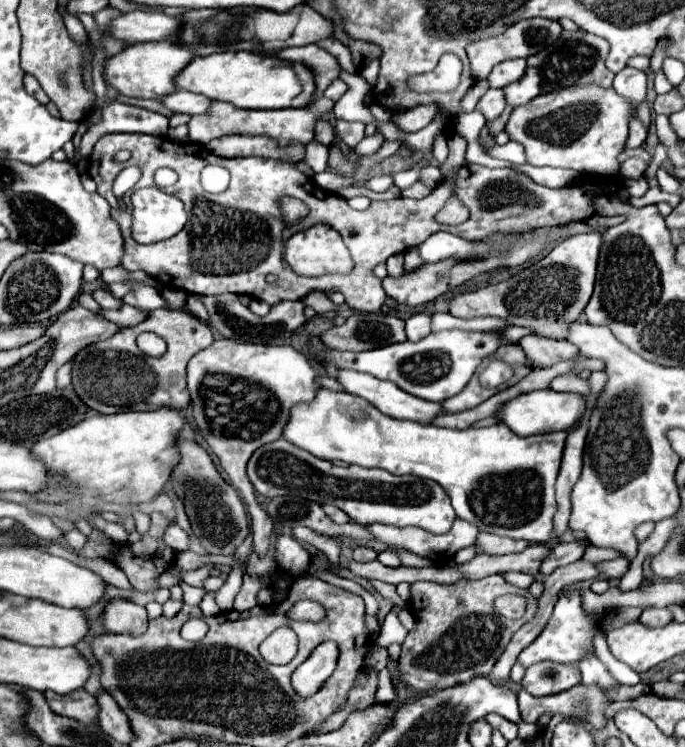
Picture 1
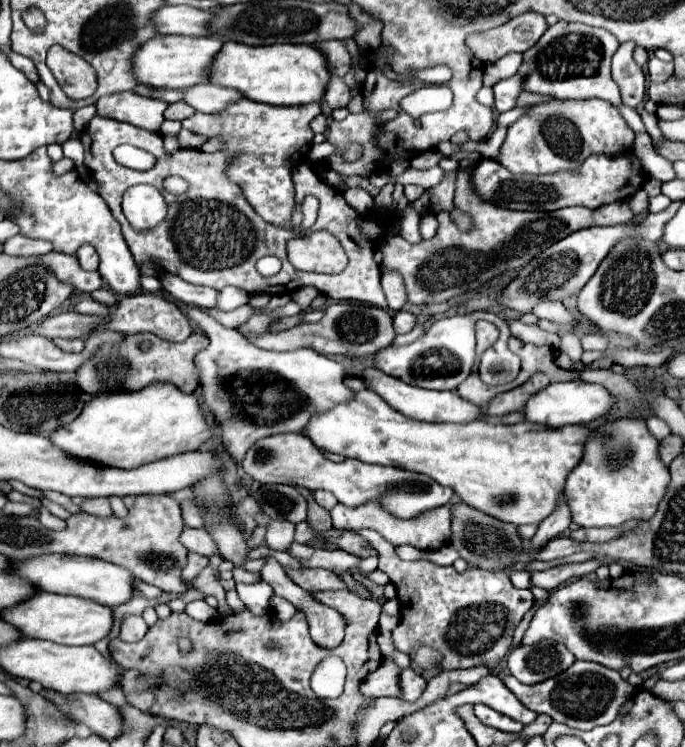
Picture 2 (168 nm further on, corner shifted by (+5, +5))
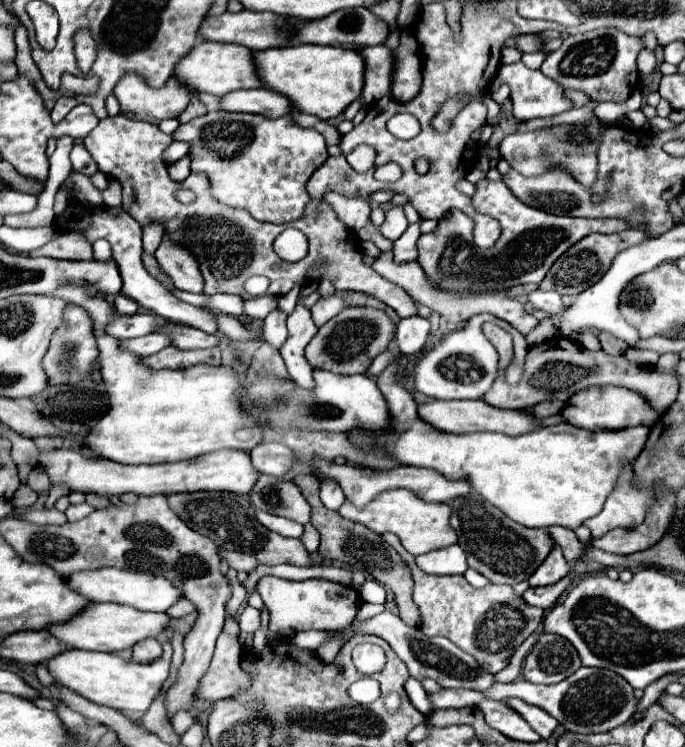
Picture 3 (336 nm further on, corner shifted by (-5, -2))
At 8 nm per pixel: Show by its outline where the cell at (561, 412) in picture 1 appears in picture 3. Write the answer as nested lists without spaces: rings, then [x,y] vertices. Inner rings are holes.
[[[591,387],[575,393],[565,407],[561,409],[561,415],[565,423],[583,427],[589,431],[601,431],[601,429],[625,429],[635,425],[649,425],[651,421],[657,421],[659,415],[645,405],[645,399],[639,397],[639,393],[631,393],[623,387]]]

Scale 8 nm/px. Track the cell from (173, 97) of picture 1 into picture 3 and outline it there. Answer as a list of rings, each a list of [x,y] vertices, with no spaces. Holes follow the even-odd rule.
[[[241,89],[231,91],[219,101],[221,111],[229,113],[257,113],[269,119],[291,113],[291,105],[283,95],[277,95],[269,89]]]

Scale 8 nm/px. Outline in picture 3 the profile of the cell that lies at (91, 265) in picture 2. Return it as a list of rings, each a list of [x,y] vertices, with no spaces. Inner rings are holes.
[[[107,239],[95,241],[93,243],[93,257],[95,257],[95,261],[101,261],[101,263],[111,261],[111,243]]]

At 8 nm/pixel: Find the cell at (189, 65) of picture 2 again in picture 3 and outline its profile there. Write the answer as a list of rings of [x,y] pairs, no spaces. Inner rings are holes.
[[[197,41],[195,47],[181,57],[181,61],[175,65],[173,77],[179,77],[179,81],[197,93],[211,93],[217,97],[223,97],[229,91],[237,89],[251,89],[261,87],[261,81],[255,73],[253,63],[253,51],[247,51],[241,45],[231,43],[209,43],[209,41]]]

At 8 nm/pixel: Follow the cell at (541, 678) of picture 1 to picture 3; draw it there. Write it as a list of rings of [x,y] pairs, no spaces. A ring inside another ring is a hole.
[[[543,633],[533,651],[525,659],[523,677],[531,683],[553,685],[573,675],[579,667],[579,653],[567,639]]]

